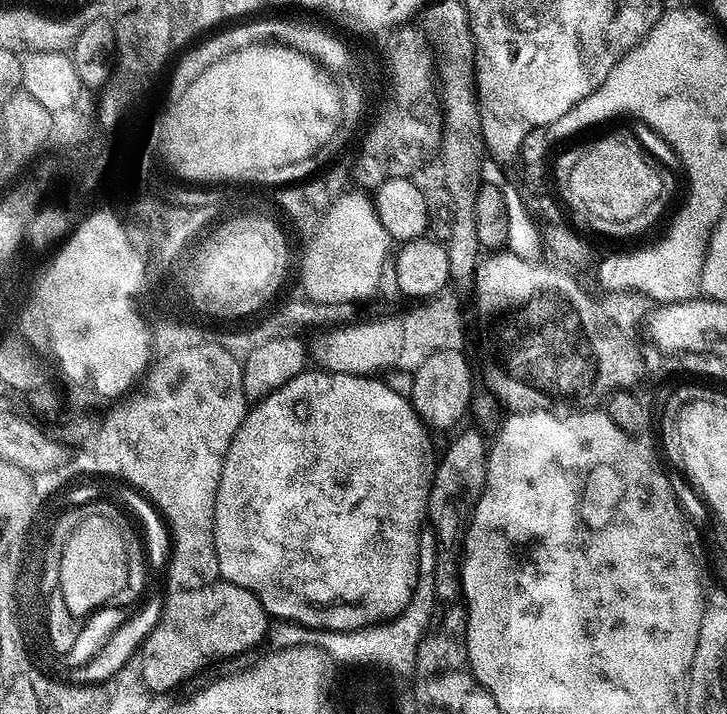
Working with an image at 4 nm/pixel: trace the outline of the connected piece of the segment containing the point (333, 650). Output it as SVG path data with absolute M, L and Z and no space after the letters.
M421 535L418 542L418 582L412 591L410 602L406 610L400 616L395 616L393 620L385 620L382 624L374 624L370 628L359 628L353 632L321 632L319 630L309 630L301 628L300 625L291 622L272 622L268 626L267 643L275 651L290 651L296 646L314 643L322 650L330 654L334 662L340 660L353 660L360 664L363 660L369 660L372 664L377 664L380 670L401 669L406 670L409 664L416 664L418 646L422 642L425 632L428 631L434 613L438 608L436 599L436 549L438 541L435 535Z

